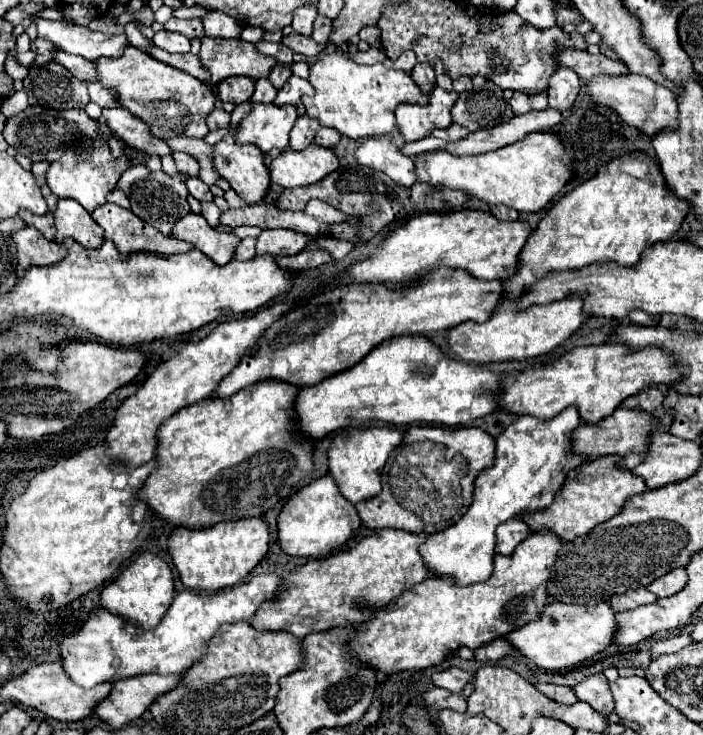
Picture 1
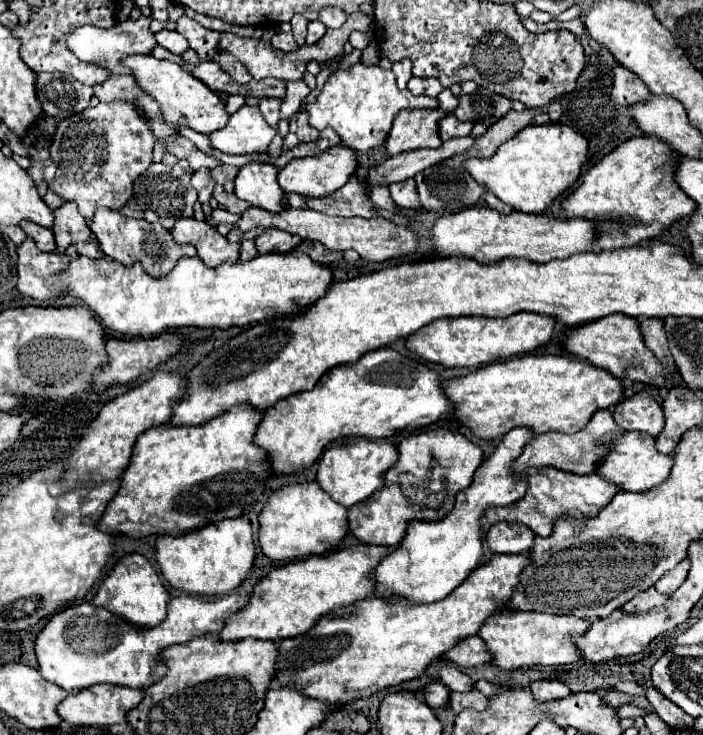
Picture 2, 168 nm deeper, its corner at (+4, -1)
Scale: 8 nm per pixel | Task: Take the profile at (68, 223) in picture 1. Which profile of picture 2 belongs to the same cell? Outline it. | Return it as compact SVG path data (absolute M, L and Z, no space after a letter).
M65 202L55 210L55 224L53 234L57 242L57 250L63 254L67 246L75 246L79 254L85 254L89 258L101 258L103 252L99 248L97 238L93 238L93 232L87 224L87 220L77 212L77 204Z

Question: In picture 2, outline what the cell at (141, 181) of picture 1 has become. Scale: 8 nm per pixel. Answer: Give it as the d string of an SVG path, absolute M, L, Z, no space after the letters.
M151 164L141 178L133 184L133 202L141 206L145 212L147 222L159 222L165 226L165 230L171 230L179 218L193 216L193 204L197 200L197 192L191 188L189 178L193 170L183 170L177 164L175 166L163 166L163 164Z

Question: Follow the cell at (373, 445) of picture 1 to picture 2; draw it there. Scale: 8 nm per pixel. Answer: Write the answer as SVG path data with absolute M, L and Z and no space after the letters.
M353 438L343 444L333 444L323 452L317 468L317 484L335 502L349 508L383 488L383 474L393 466L393 462L397 462L397 448L391 442Z

